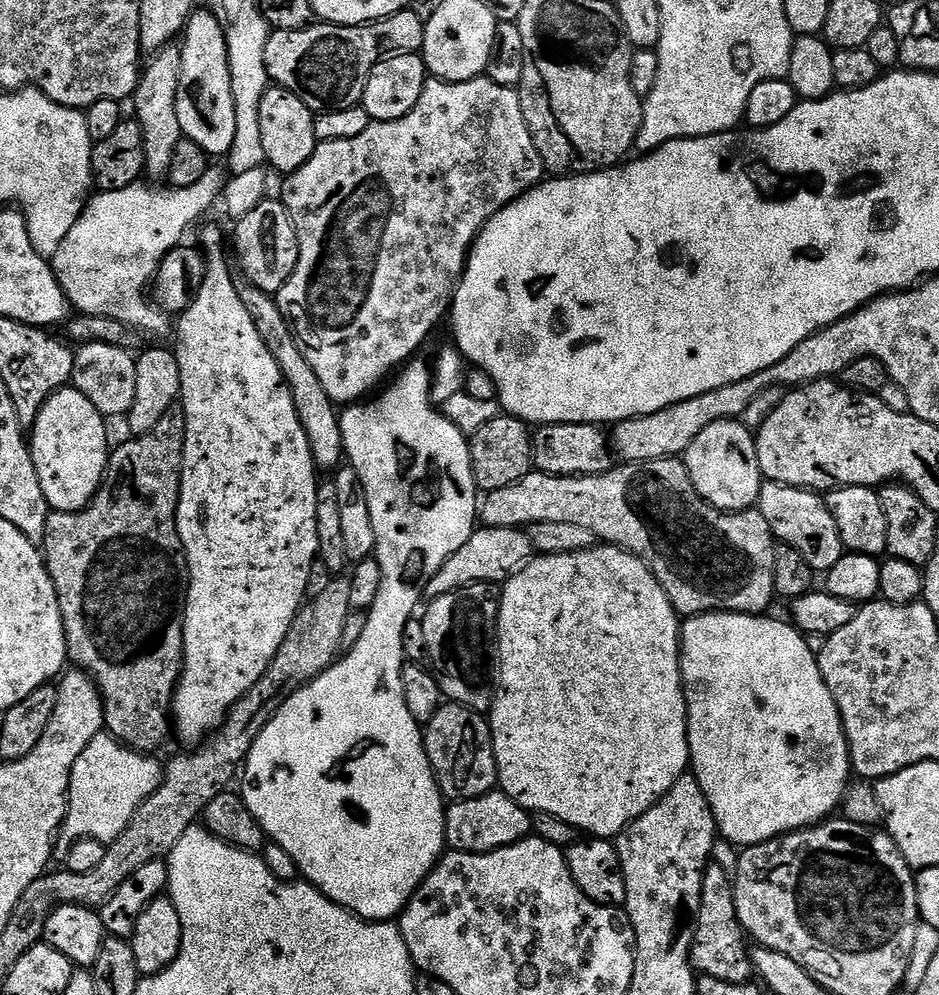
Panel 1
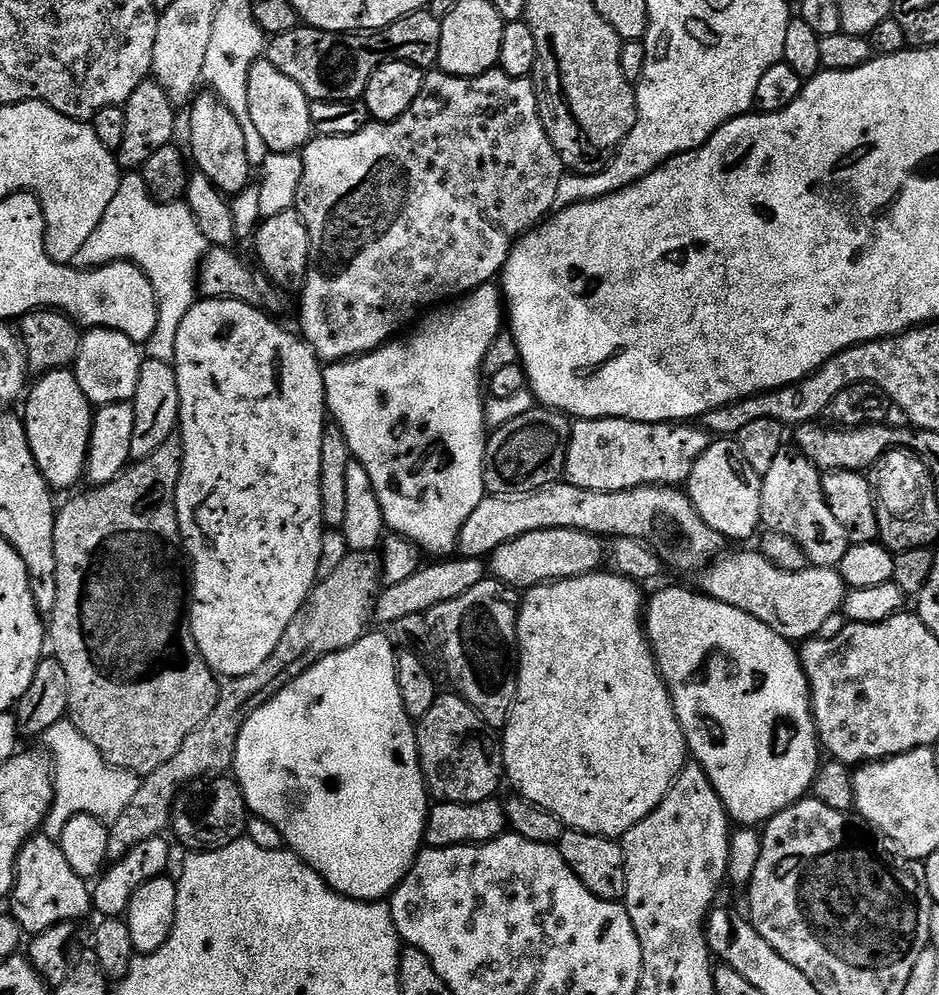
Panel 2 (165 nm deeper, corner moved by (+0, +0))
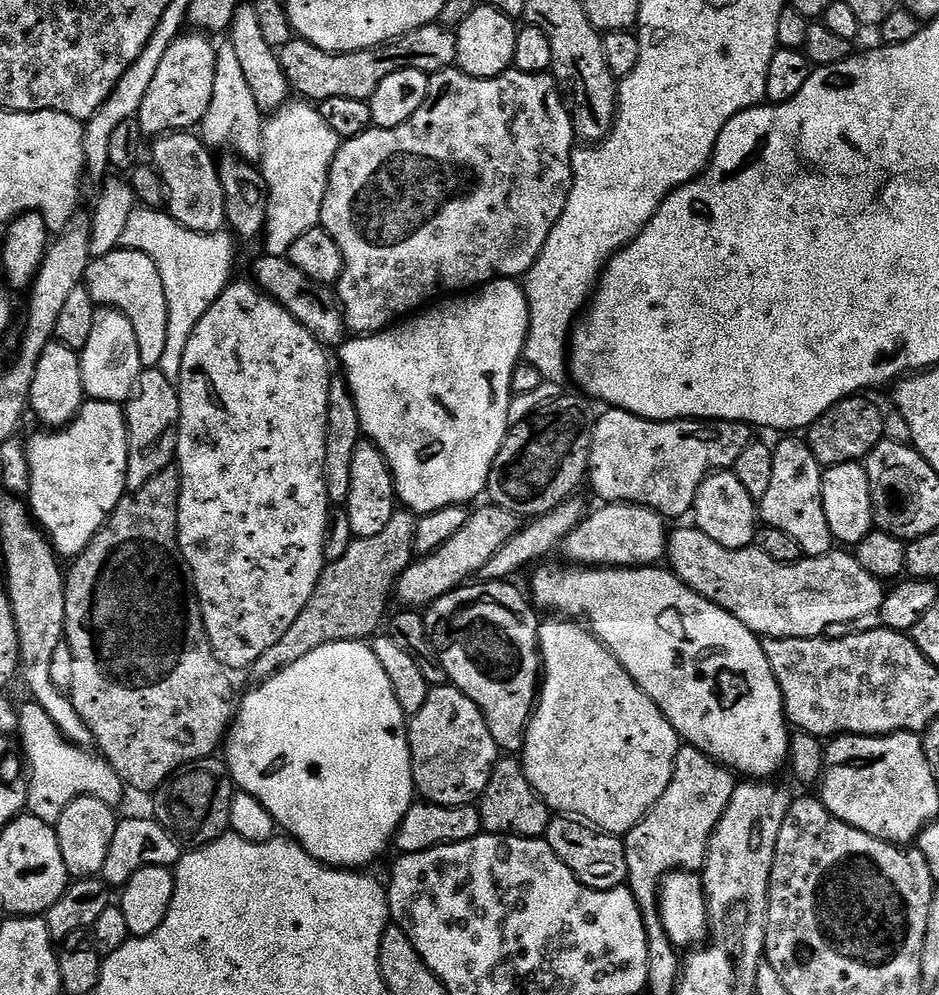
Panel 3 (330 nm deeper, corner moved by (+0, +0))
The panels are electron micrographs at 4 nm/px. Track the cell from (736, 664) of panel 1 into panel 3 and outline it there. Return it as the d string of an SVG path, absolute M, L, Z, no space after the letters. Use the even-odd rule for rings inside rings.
M572 566L567 569L569 572L563 572L560 568L539 568L531 573L530 596L535 607L540 610L550 608L554 611L551 613L564 618L580 618L584 612L587 627L614 654L614 658L618 658L630 678L634 678L634 682L655 702L658 710L662 710L687 747L702 750L744 778L772 778L780 767L785 767L790 725L784 712L782 690L778 686L778 678L774 678L774 670L770 670L770 658L766 658L761 637L742 626L734 614L690 591L664 566Z

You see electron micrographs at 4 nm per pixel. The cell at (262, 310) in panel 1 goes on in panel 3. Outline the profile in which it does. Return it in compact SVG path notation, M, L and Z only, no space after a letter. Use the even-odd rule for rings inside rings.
M191 131L170 132L151 141L150 163L164 180L166 211L182 226L195 232L219 232L226 224L226 202L222 194L217 157L199 135Z

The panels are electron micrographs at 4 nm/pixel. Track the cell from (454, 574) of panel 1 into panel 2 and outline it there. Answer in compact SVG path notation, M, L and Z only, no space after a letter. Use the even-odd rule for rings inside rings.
M555 528L554 530L534 530L530 534L522 534L494 550L490 557L490 572L501 585L519 590L536 588L540 584L551 584L553 580L569 580L575 576L585 576L597 571L605 563L606 544L601 537L591 532L583 532L577 528Z

